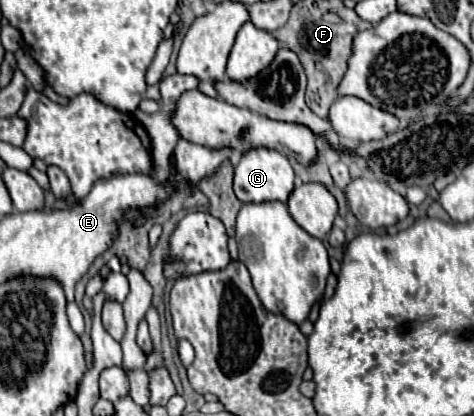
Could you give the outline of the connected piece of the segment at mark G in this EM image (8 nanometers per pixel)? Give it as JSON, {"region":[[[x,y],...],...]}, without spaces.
{"region":[[[251,148],[241,156],[239,164],[235,166],[233,190],[241,202],[265,202],[265,200],[287,202],[287,198],[295,186],[293,180],[295,180],[293,168],[281,152],[269,150],[269,148]]]}

